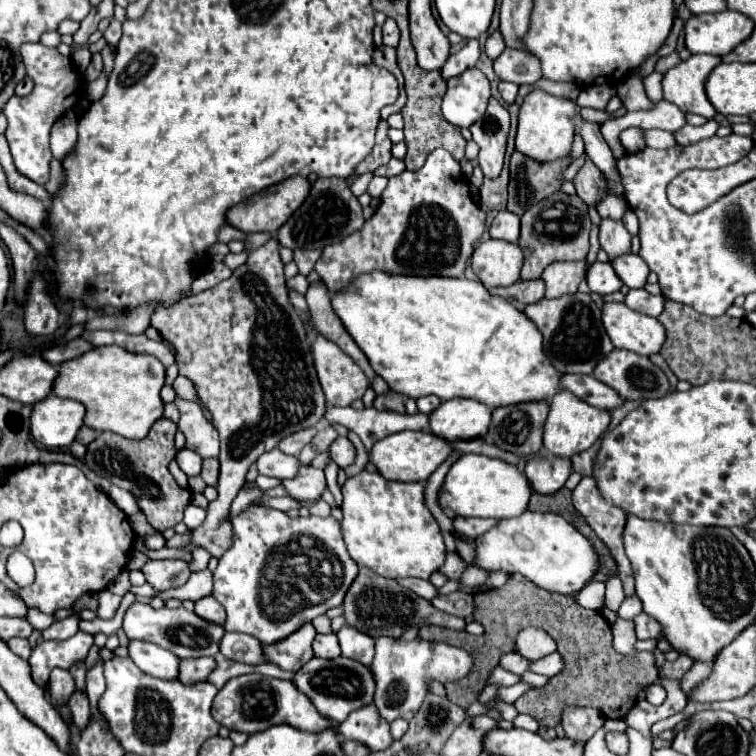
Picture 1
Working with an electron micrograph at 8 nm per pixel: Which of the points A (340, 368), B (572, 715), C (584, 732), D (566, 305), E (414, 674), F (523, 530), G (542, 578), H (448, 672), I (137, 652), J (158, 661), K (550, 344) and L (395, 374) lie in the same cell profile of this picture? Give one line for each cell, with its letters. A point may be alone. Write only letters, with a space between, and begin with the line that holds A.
A
B C
D K
E H
F G
I J
L

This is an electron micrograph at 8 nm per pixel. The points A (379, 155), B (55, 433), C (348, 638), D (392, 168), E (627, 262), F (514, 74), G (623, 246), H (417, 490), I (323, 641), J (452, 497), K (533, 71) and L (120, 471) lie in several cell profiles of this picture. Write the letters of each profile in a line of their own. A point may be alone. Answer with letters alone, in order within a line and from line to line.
A
B
C
D
E
F K
G
H
I
J
L

